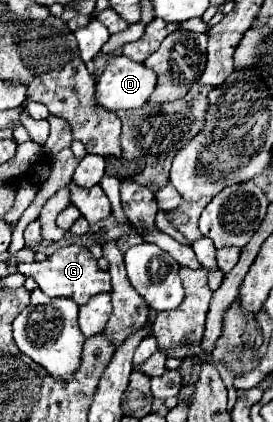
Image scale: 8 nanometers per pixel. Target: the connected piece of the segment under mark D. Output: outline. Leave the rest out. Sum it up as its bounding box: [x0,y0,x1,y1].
[97,56,157,112]

